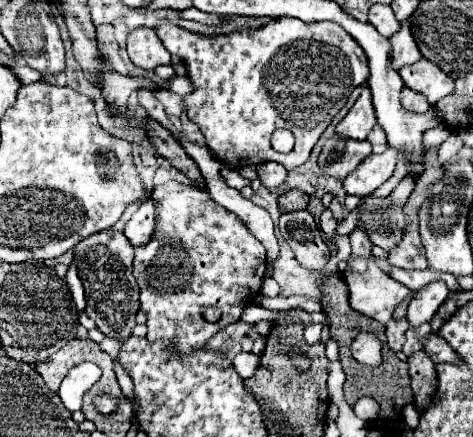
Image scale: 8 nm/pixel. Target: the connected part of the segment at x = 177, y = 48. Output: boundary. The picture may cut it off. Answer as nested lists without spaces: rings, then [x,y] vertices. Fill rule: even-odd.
[[[278,17],[262,29],[236,31],[218,37],[196,35],[168,21],[160,21],[156,33],[170,53],[182,57],[188,67],[188,77],[194,83],[194,91],[184,97],[188,119],[200,127],[206,137],[206,145],[218,157],[218,161],[236,169],[244,165],[276,161],[290,171],[306,163],[314,143],[348,101],[348,83],[364,83],[370,77],[364,49],[356,43],[354,37],[350,37],[340,25],[332,21],[304,23],[294,17]],[[280,127],[290,129],[296,137],[294,149],[286,155],[276,153],[270,145],[270,135]]]

